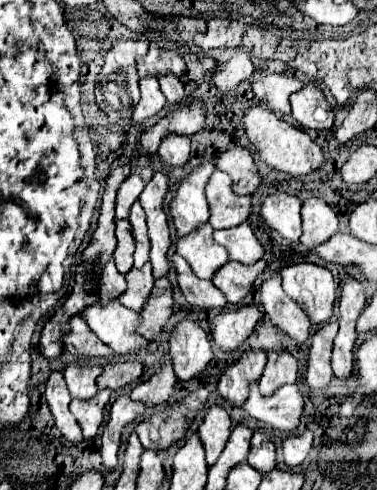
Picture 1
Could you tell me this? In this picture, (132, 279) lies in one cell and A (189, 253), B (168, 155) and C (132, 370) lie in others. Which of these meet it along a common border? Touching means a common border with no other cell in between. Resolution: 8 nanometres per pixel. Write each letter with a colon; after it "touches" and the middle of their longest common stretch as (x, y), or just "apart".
A: apart
B: apart
C: apart

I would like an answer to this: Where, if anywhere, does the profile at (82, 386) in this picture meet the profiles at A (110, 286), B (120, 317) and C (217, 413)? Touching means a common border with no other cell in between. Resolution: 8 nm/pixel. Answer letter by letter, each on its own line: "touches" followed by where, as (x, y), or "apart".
A: apart
B: apart
C: apart

